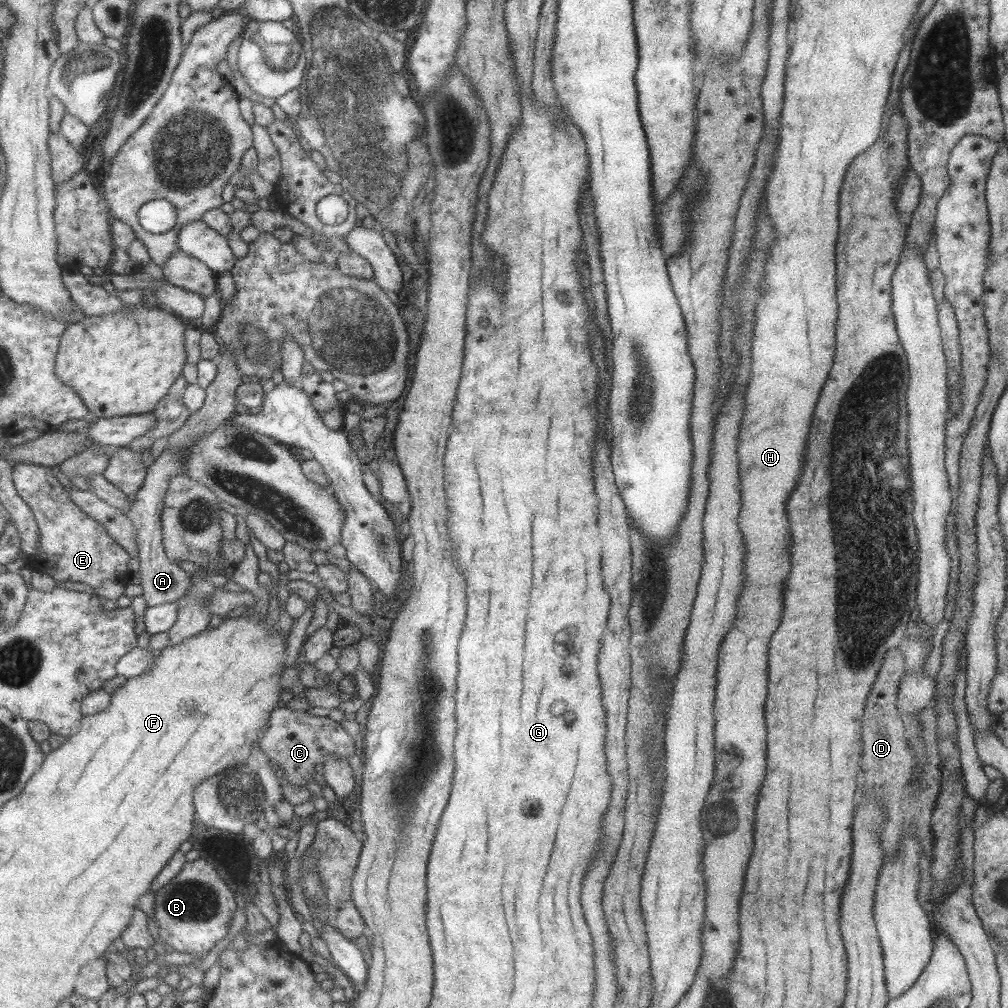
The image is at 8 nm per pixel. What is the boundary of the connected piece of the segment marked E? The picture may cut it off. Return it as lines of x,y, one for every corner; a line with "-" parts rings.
17,463
14,466
14,481
19,493
19,496
23,498
23,502
27,504
27,507
31,510
34,521
37,525
38,530
38,547
36,551
29,557
26,558
28,563
25,565
31,571
42,572
43,574
47,574
51,578
54,578
57,582
63,582
69,580
71,582
83,582
83,584
87,584
87,586
91,586
94,590
94,594
98,596
98,598
107,605
113,604
119,596
123,595
123,588
128,583
131,583
133,580
131,579
131,574
128,571
128,564
130,561
130,556
121,548
118,544
115,544
115,541
107,534
107,531
102,527
102,524
95,522
90,516
87,516
87,513
84,513
81,509
78,508
77,505
71,501
70,493
63,488
53,476
53,473
50,467
45,467
41,465
32,465
31,463

